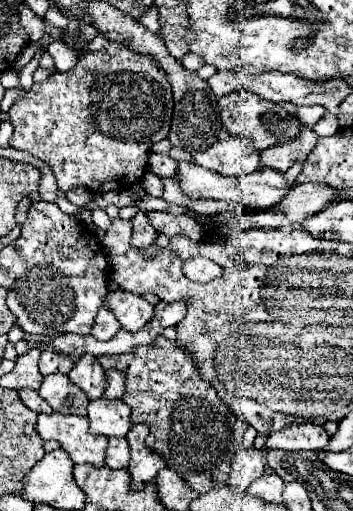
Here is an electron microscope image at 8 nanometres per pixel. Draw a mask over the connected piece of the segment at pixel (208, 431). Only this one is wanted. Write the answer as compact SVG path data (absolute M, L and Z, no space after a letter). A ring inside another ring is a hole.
M156 337L156 341L152 343L152 345L148 345L148 347L138 347L134 353L124 353L124 355L106 355L106 357L100 357L98 359L100 363L102 363L102 367L104 369L120 369L120 371L124 371L126 373L126 393L124 393L124 397L122 397L122 401L132 409L132 415L130 415L130 421L132 423L146 423L148 427L150 427L150 433L148 433L148 437L146 437L146 445L150 447L150 449L154 449L154 451L158 451L164 459L166 459L166 465L168 467L172 467L174 471L178 471L184 479L186 479L186 483L192 487L192 489L196 489L198 493L208 493L210 489L214 489L214 487L220 487L220 485L228 485L228 473L230 473L230 463L232 463L232 457L236 457L236 453L238 453L238 449L240 449L240 443L242 443L242 435L244 435L244 431L246 431L246 427L248 427L248 423L246 421L242 421L220 397L218 397L218 393L216 393L216 389L212 387L212 383L208 383L208 381L204 381L202 377L200 377L200 369L196 369L196 361L192 361L192 355L190 353L186 353L186 349L182 349L180 345L178 345L178 341L170 341L170 339L166 339L166 337Z

